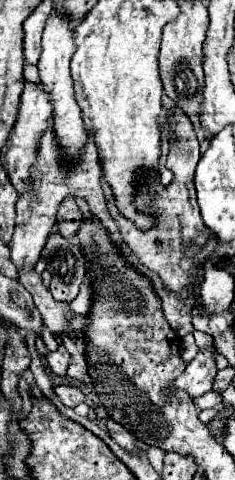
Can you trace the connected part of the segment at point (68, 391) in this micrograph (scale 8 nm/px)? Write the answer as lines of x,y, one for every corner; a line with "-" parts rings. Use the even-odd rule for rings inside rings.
59,385
59,387
55,387
55,393
57,393
57,397
61,399
61,403
63,403
65,407
75,407
75,405
79,405
79,403
85,401
85,395
83,395
79,389
69,387
69,385

